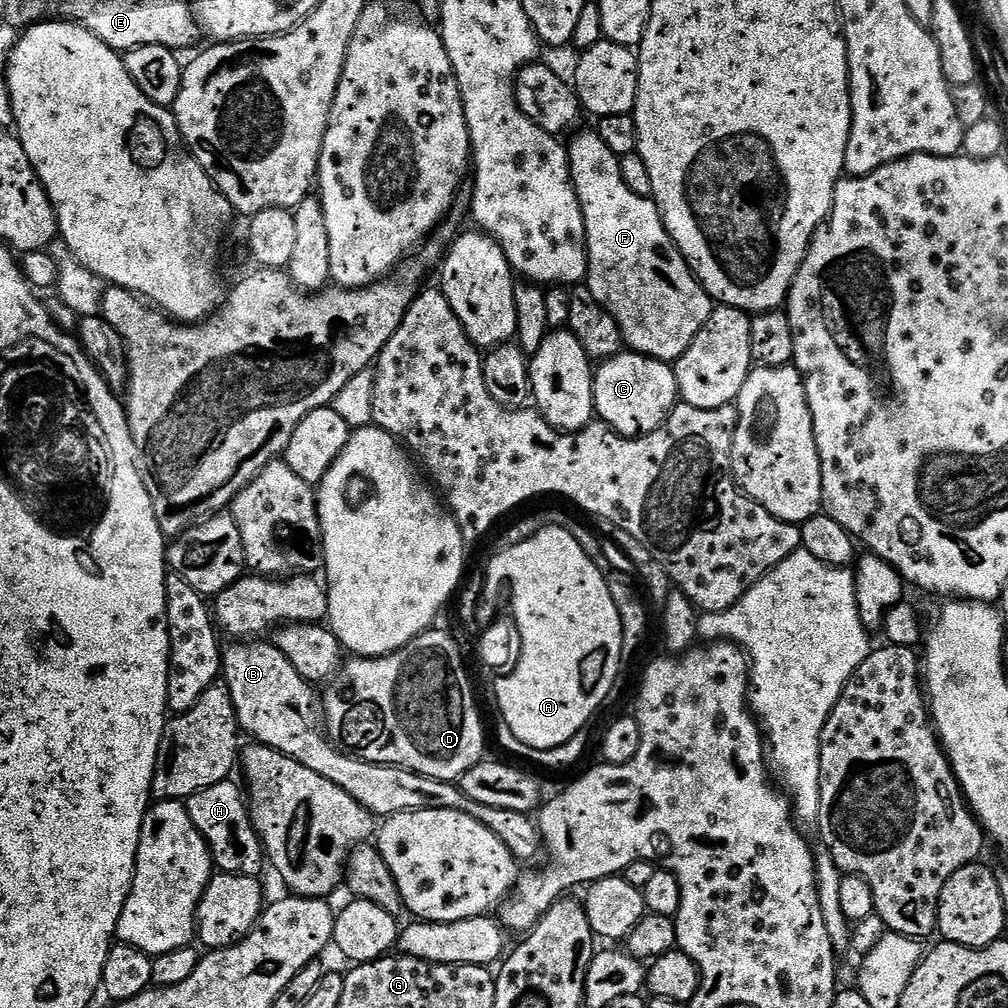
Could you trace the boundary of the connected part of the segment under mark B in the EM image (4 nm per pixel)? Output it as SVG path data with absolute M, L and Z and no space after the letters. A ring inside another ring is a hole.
M232 642L222 652L222 680L232 699L236 720L247 735L248 732L252 735L255 743L270 746L302 762L306 770L322 774L326 782L342 786L342 790L346 790L346 794L350 794L350 798L371 812L373 817L383 818L414 810L458 810L470 814L470 818L478 818L486 830L494 830L517 861L532 860L539 852L541 855L544 838L537 821L529 813L482 806L482 802L474 802L474 798L466 795L459 783L430 778L398 766L366 762L337 748L328 739L317 693L316 696L312 693L315 692L313 685L290 666L290 658L286 658L275 643L260 643L264 642Z

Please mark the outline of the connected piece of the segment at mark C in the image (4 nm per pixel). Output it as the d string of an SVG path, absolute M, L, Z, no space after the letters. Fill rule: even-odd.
M622 350L617 356L603 361L595 369L592 389L595 415L619 436L645 436L658 430L678 403L675 367L631 350Z

